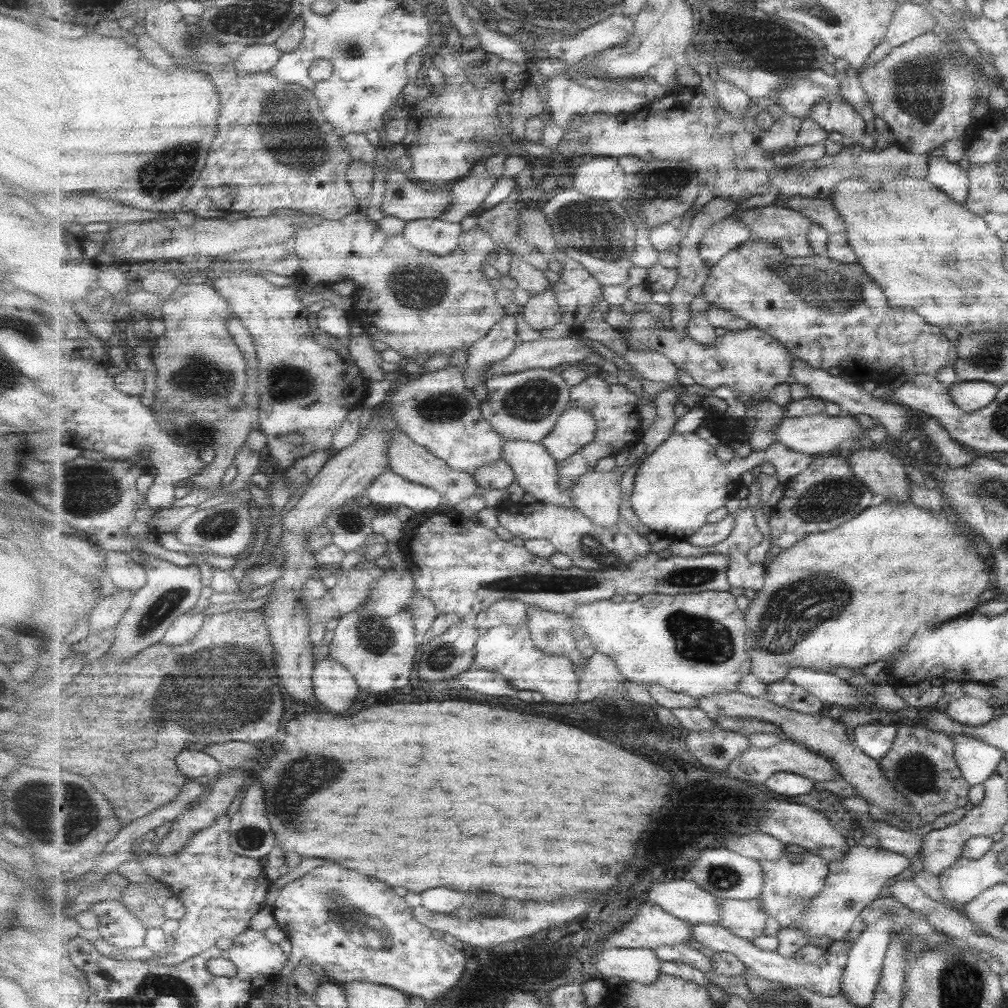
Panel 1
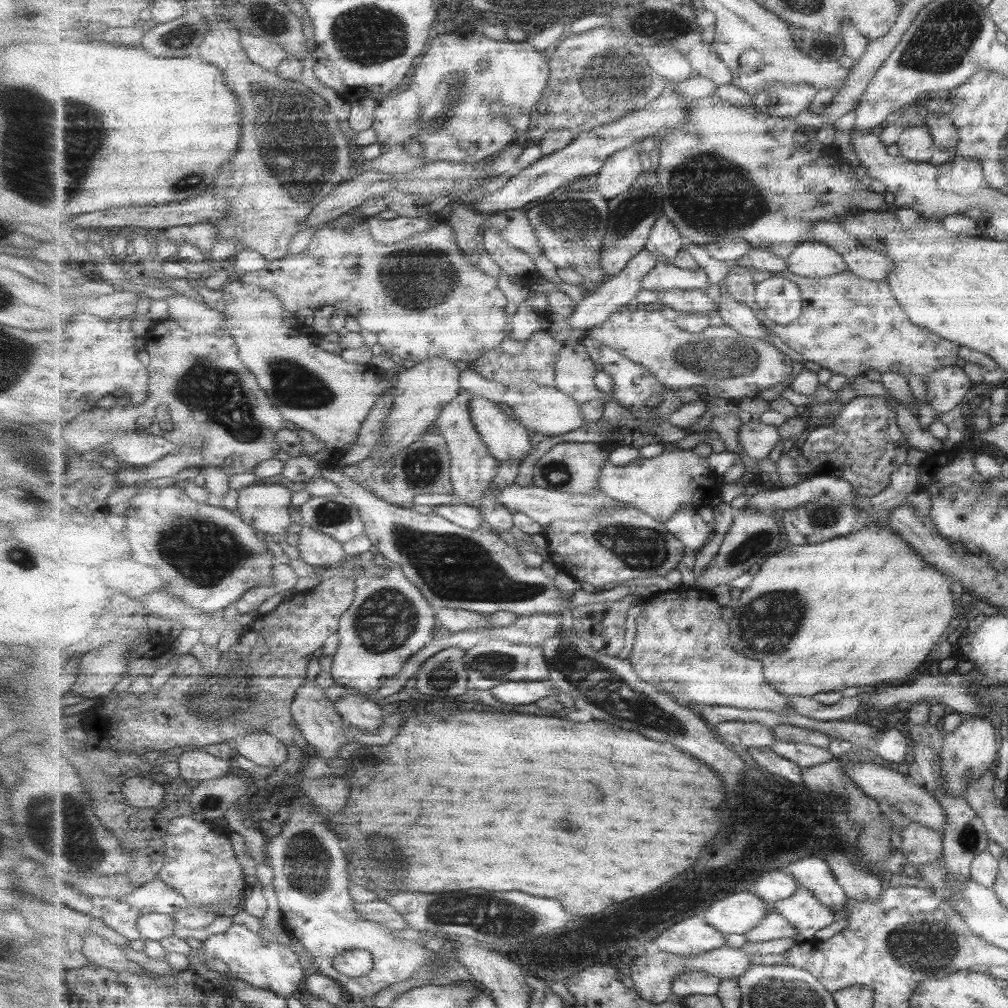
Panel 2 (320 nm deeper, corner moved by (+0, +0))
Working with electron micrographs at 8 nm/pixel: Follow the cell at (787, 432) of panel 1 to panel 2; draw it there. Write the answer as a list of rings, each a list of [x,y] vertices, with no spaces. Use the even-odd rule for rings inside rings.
[[[757,419],[743,423],[739,429],[742,453],[756,460],[767,458],[775,444],[781,441],[779,426],[764,424]]]

